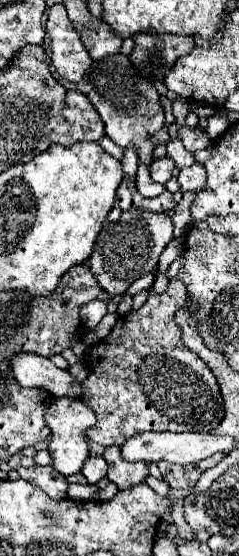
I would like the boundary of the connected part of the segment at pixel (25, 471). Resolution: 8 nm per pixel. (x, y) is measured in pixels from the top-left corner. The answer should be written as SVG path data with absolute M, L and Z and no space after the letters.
M30 466L30 468L18 468L16 470L22 480L28 480L42 488L52 500L66 498L66 480L60 476L52 466Z

